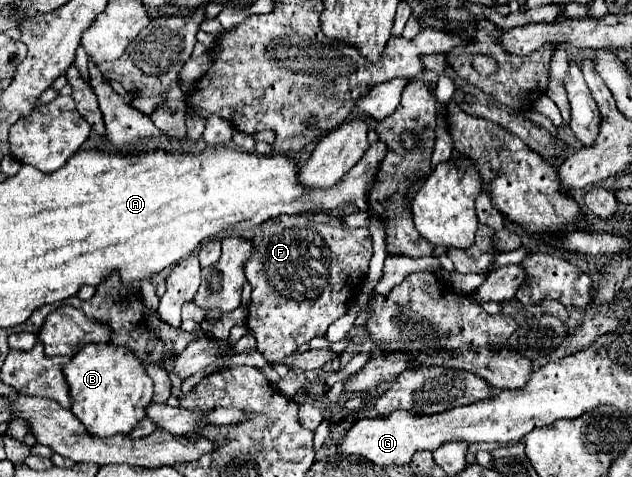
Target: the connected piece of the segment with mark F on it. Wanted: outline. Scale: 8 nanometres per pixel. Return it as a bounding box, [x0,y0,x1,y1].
[244,213,372,363]

